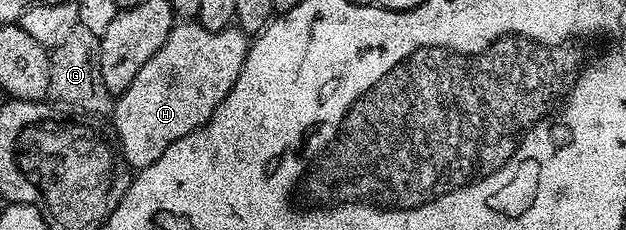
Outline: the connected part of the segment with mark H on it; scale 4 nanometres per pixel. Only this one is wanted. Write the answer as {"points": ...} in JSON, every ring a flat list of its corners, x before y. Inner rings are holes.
{"points":[[196,20,179,21,164,40,164,48,136,72,136,80,122,94,117,95,112,111,112,129,117,137,118,146,126,158,127,166,140,171,148,164,160,160,164,152,176,140,188,136,188,132,196,132,210,117,212,112,228,96,232,84,240,76,240,68,244,68,246,53,250,51,251,39,244,31,231,28,229,30,209,30]]}

